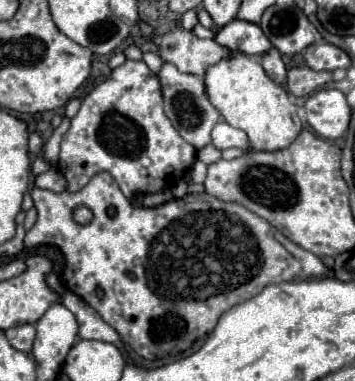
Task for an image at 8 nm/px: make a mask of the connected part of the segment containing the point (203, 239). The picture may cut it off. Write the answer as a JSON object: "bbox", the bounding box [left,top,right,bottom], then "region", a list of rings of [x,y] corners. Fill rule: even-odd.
{"bbox":[25,171,335,359],"region":[[[101,171],[97,173],[81,191],[71,193],[71,191],[63,191],[63,193],[53,193],[53,191],[43,191],[43,189],[33,189],[31,197],[35,201],[35,209],[37,209],[37,223],[33,225],[31,231],[27,231],[25,235],[25,247],[35,247],[35,245],[57,245],[67,261],[67,269],[63,271],[65,275],[65,285],[67,289],[71,289],[73,293],[77,293],[85,303],[89,303],[123,339],[123,343],[127,343],[137,355],[141,355],[143,359],[159,359],[159,357],[167,357],[167,355],[177,355],[185,349],[189,349],[193,345],[193,341],[197,337],[207,335],[215,323],[219,321],[219,317],[229,311],[231,307],[255,297],[259,291],[263,291],[263,287],[271,285],[271,283],[283,283],[283,281],[293,281],[293,279],[307,279],[307,277],[335,277],[335,271],[325,267],[323,261],[311,253],[305,251],[303,247],[291,243],[287,237],[283,237],[271,223],[267,223],[265,219],[261,219],[259,215],[255,215],[253,211],[249,211],[247,207],[243,207],[241,203],[231,203],[231,201],[221,201],[213,195],[207,193],[199,193],[199,195],[185,195],[181,199],[173,199],[169,203],[163,203],[159,207],[133,207],[131,201],[121,193],[119,185],[115,183],[115,179],[107,173]],[[77,205],[87,205],[93,211],[93,221],[89,225],[79,225],[73,221],[73,209]]]}

